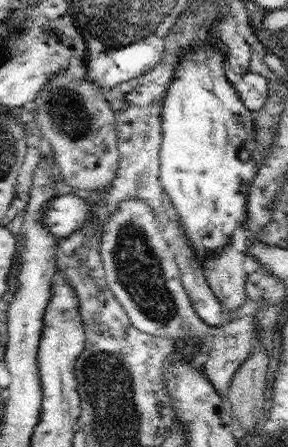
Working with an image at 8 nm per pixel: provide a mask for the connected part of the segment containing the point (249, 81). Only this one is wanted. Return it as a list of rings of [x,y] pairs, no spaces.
[[[251,71],[243,76],[231,77],[231,84],[237,90],[239,98],[254,114],[257,114],[267,102],[269,94],[267,83],[268,80],[261,73],[253,73]]]

